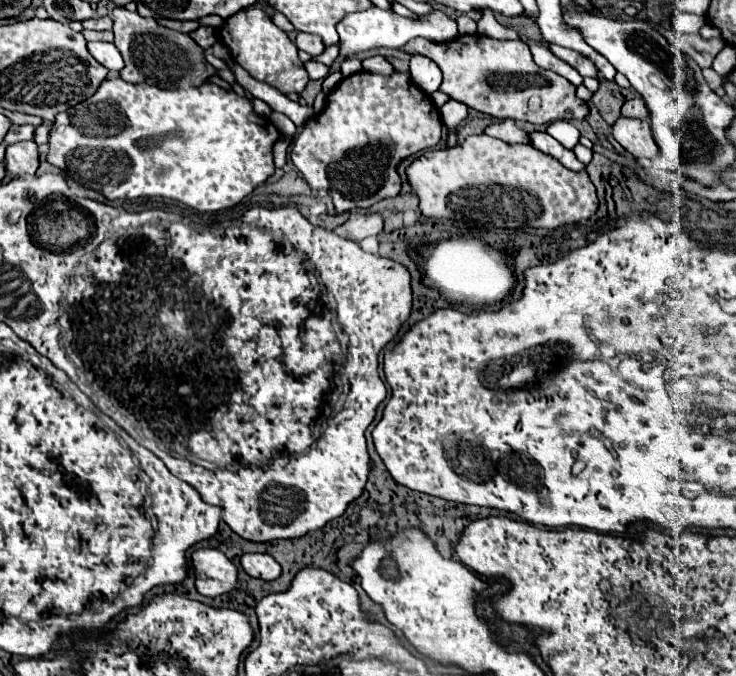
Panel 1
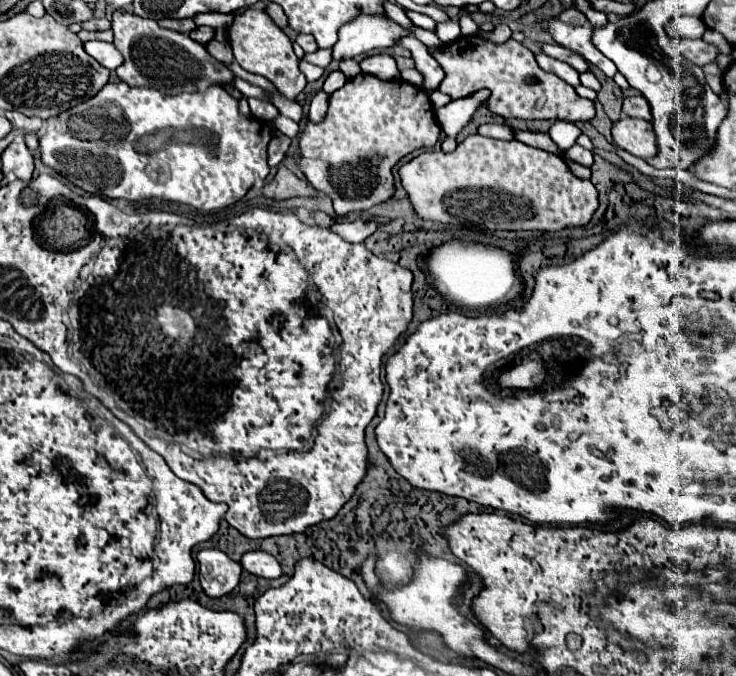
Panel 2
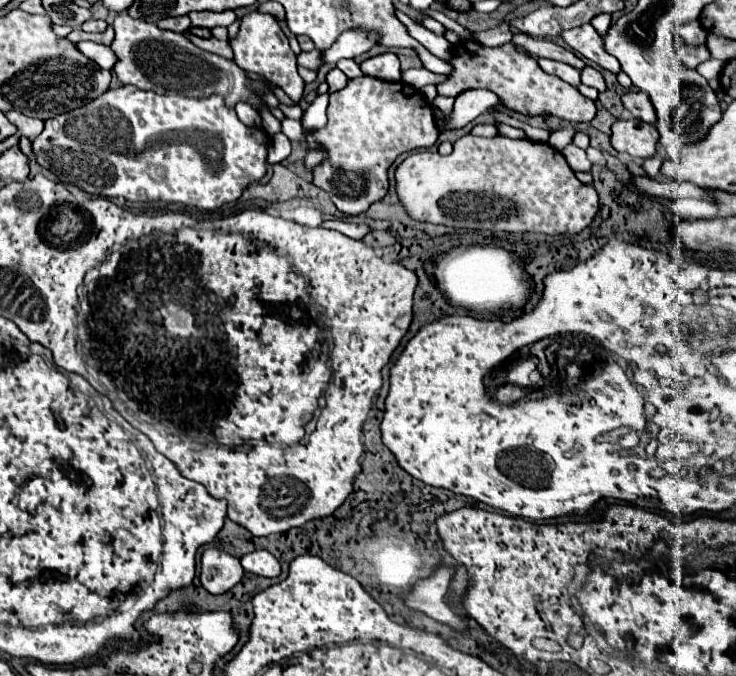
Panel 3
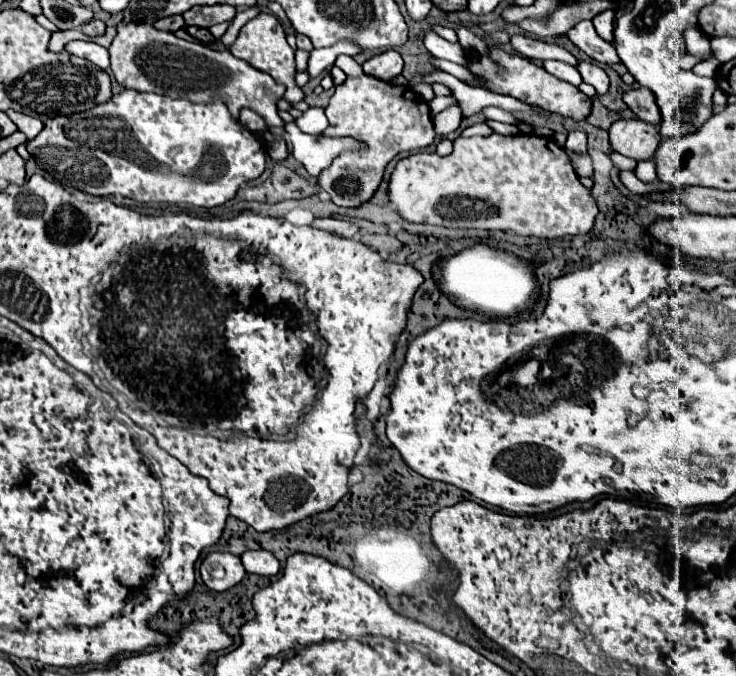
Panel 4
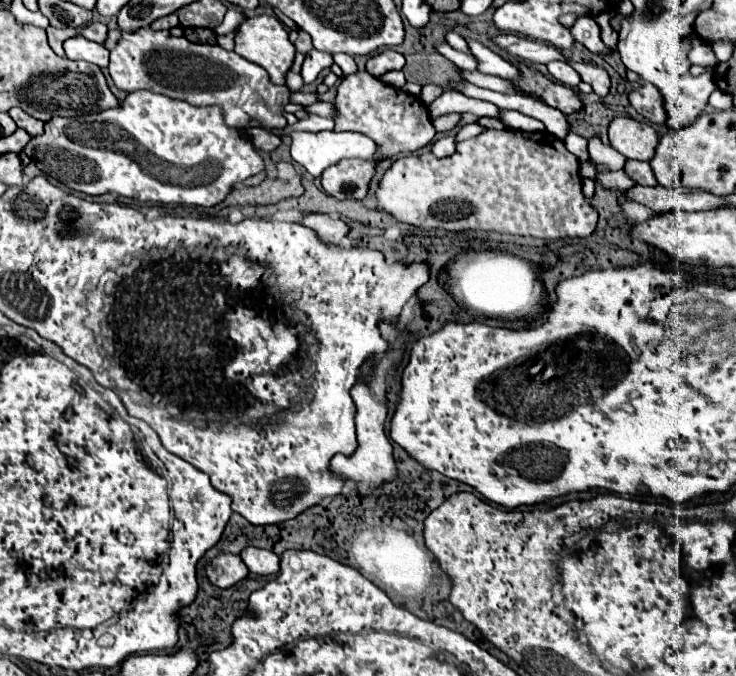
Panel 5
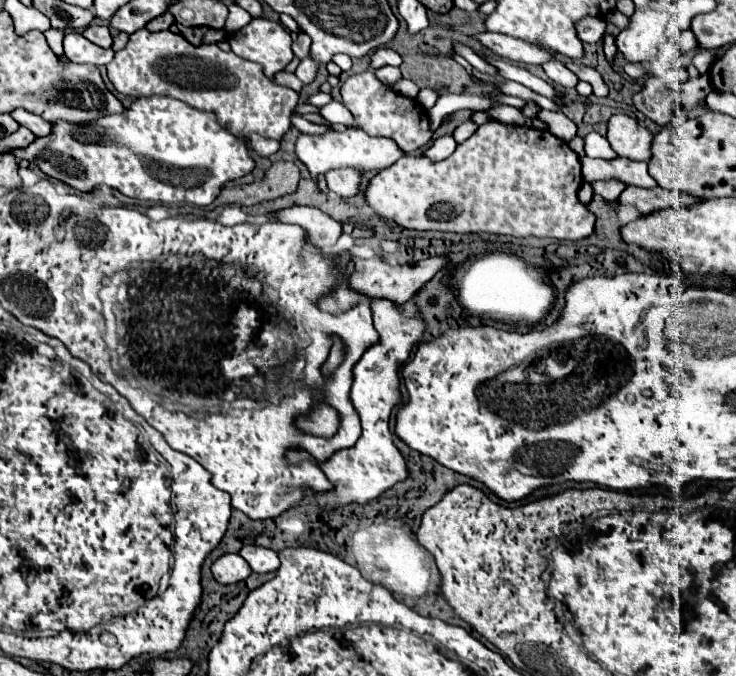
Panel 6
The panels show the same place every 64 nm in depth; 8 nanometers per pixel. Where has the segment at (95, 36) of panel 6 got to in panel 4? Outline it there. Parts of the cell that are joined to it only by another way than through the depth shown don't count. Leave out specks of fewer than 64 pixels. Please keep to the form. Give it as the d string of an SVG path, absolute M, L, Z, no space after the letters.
M90 20L88 24L82 26L82 32L88 36L102 36L106 30L106 24L102 20Z

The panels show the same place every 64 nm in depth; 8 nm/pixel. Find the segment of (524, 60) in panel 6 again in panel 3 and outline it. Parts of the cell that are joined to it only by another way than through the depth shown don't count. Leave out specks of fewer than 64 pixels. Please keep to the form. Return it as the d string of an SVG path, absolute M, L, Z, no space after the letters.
M517 32L513 35L512 42L518 46L518 48L524 48L528 54L532 54L534 58L550 58L550 60L558 60L558 62L566 62L578 70L582 70L586 64L582 62L582 58L578 58L574 52L554 44L554 42L548 42L548 40L542 40L542 38L532 38L524 32Z

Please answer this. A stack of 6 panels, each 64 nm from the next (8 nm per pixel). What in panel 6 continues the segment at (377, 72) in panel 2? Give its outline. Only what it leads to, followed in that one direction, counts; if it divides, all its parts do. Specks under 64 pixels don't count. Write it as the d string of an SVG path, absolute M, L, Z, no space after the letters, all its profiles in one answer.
M380 48L372 54L370 58L370 66L376 70L376 68L382 68L382 66L400 66L402 64L402 58L398 52L390 50L390 48Z

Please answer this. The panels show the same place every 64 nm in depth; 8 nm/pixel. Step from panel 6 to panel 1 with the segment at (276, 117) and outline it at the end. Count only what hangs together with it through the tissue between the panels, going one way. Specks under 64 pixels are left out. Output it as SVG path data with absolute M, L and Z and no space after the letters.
M114 8L114 44L120 50L126 66L120 70L120 76L128 82L148 82L160 88L186 88L186 86L200 86L206 82L208 76L216 74L216 70L204 60L204 50L188 36L170 28L160 26L152 18L144 18L138 12L128 12L126 8Z

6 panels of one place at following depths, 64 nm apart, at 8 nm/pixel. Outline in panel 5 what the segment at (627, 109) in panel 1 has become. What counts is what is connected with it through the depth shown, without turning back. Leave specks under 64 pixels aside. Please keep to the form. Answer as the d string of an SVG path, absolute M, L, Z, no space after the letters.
M642 84L638 90L628 94L628 102L634 106L638 114L642 114L652 124L664 124L664 100L660 100L660 92L652 88L652 84Z

